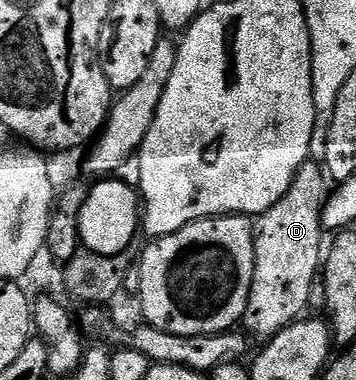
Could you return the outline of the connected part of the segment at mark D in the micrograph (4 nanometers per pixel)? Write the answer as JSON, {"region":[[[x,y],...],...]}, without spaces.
{"region":[[[316,161],[304,162],[291,188],[287,188],[285,195],[256,219],[253,228],[255,276],[243,326],[250,335],[253,333],[260,340],[275,337],[306,313],[305,305],[313,294],[313,281],[316,278],[318,281],[323,266],[321,213],[327,197],[325,182],[326,171]]]}

